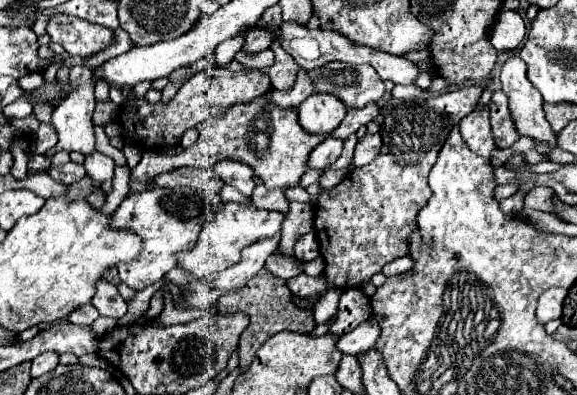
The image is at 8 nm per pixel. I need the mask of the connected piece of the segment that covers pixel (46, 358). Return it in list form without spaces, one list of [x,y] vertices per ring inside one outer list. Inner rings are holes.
[[[42,353],[42,355],[38,355],[38,357],[32,361],[30,377],[32,377],[32,379],[34,379],[34,377],[40,377],[40,375],[56,369],[56,365],[58,365],[58,355],[54,355],[54,353]]]

